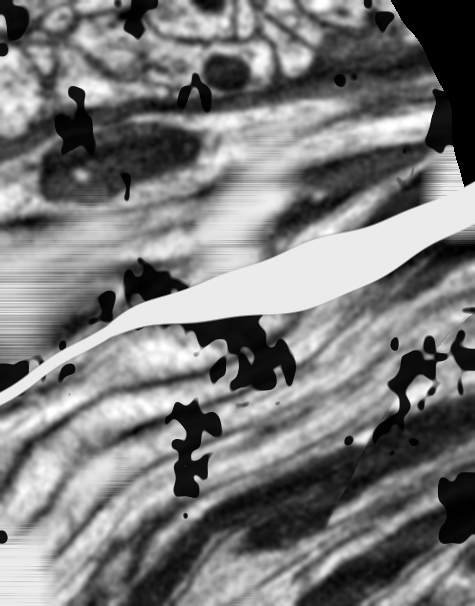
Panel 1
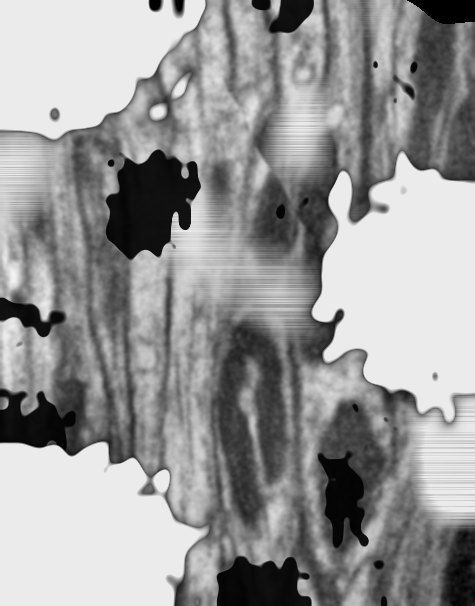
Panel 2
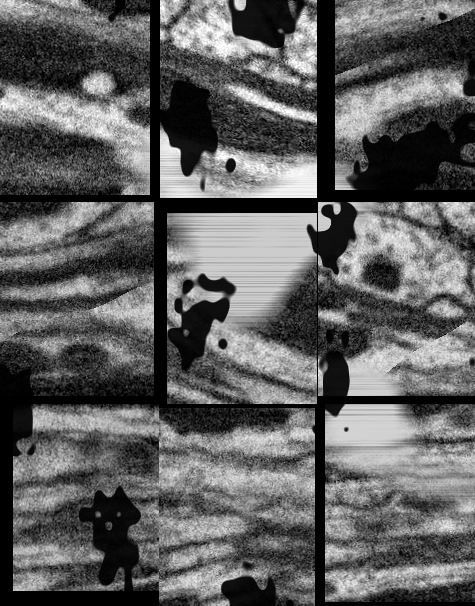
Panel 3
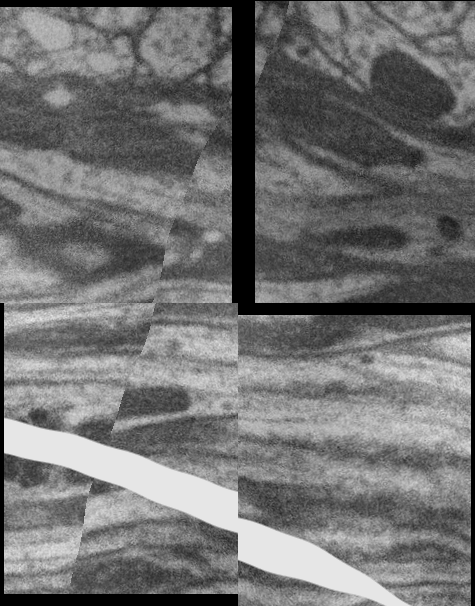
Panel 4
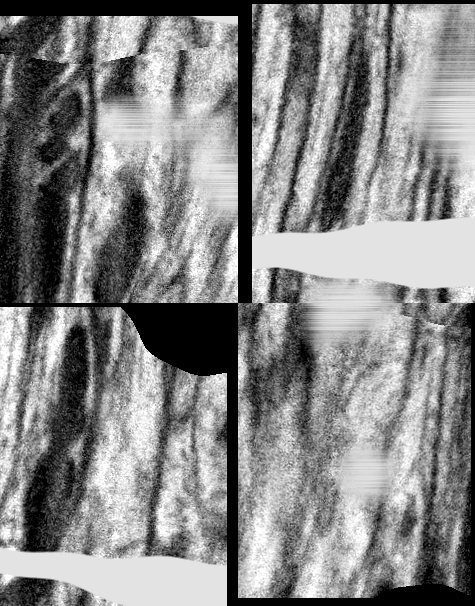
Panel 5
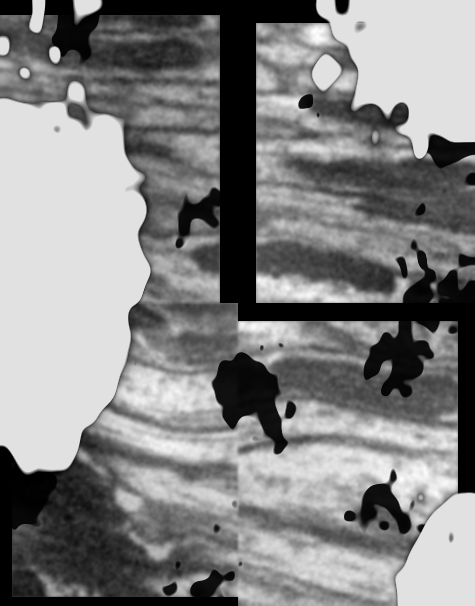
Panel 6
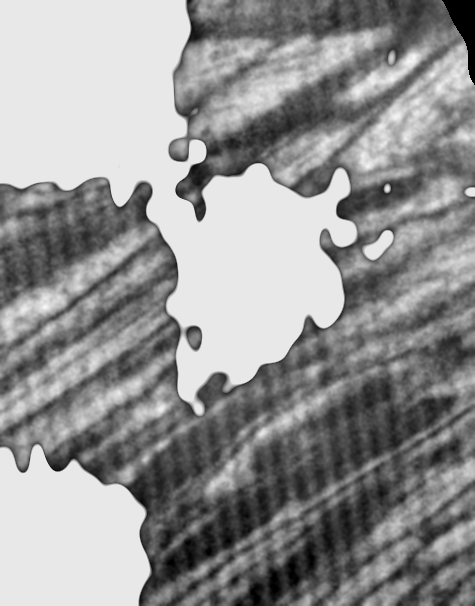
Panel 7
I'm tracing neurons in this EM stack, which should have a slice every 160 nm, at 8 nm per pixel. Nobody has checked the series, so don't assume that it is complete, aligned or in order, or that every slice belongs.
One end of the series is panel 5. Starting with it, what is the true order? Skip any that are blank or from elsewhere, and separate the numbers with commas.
5, 2, 6, 7, 1, 4, 3

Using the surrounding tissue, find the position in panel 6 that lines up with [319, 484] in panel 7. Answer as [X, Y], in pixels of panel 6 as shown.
[297, 148]

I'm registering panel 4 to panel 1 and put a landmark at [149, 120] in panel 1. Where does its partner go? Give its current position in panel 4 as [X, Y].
[315, 83]

